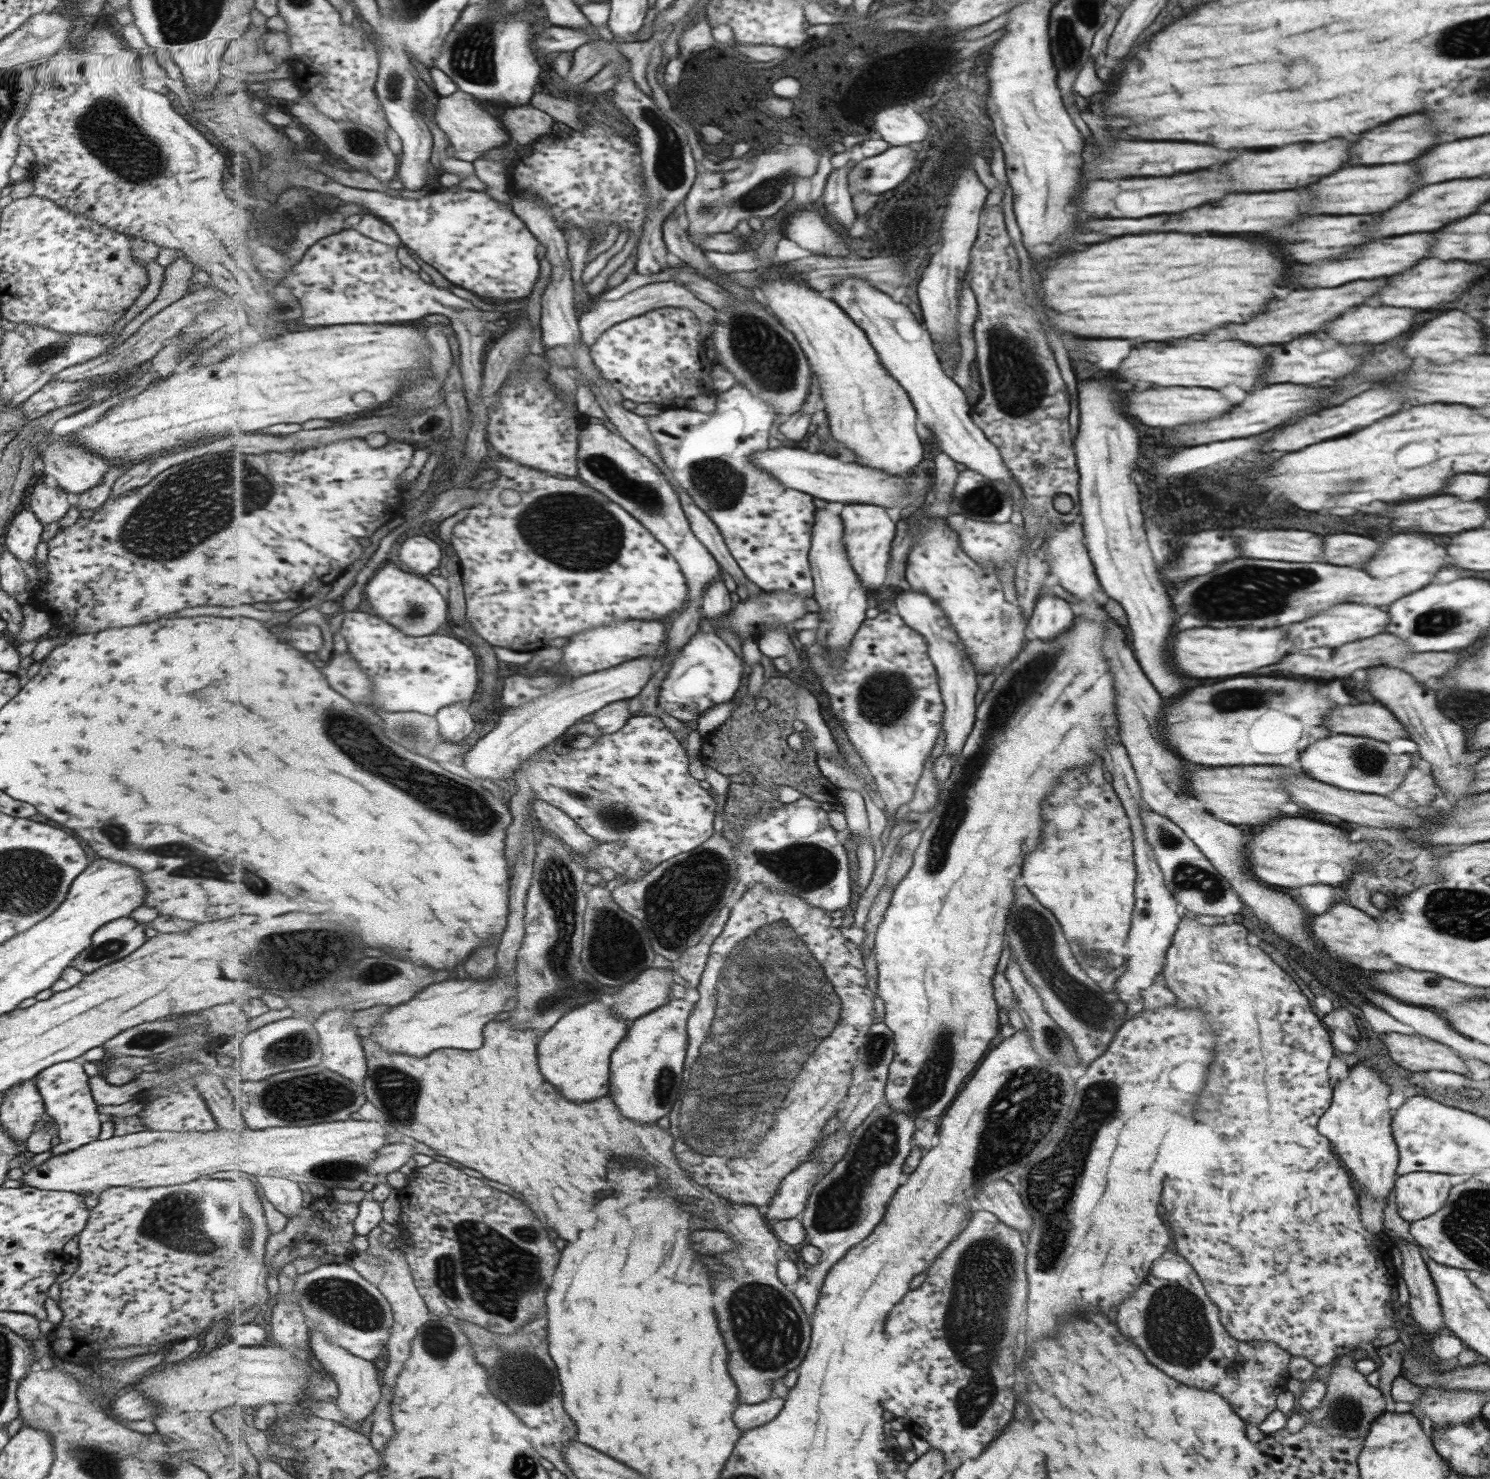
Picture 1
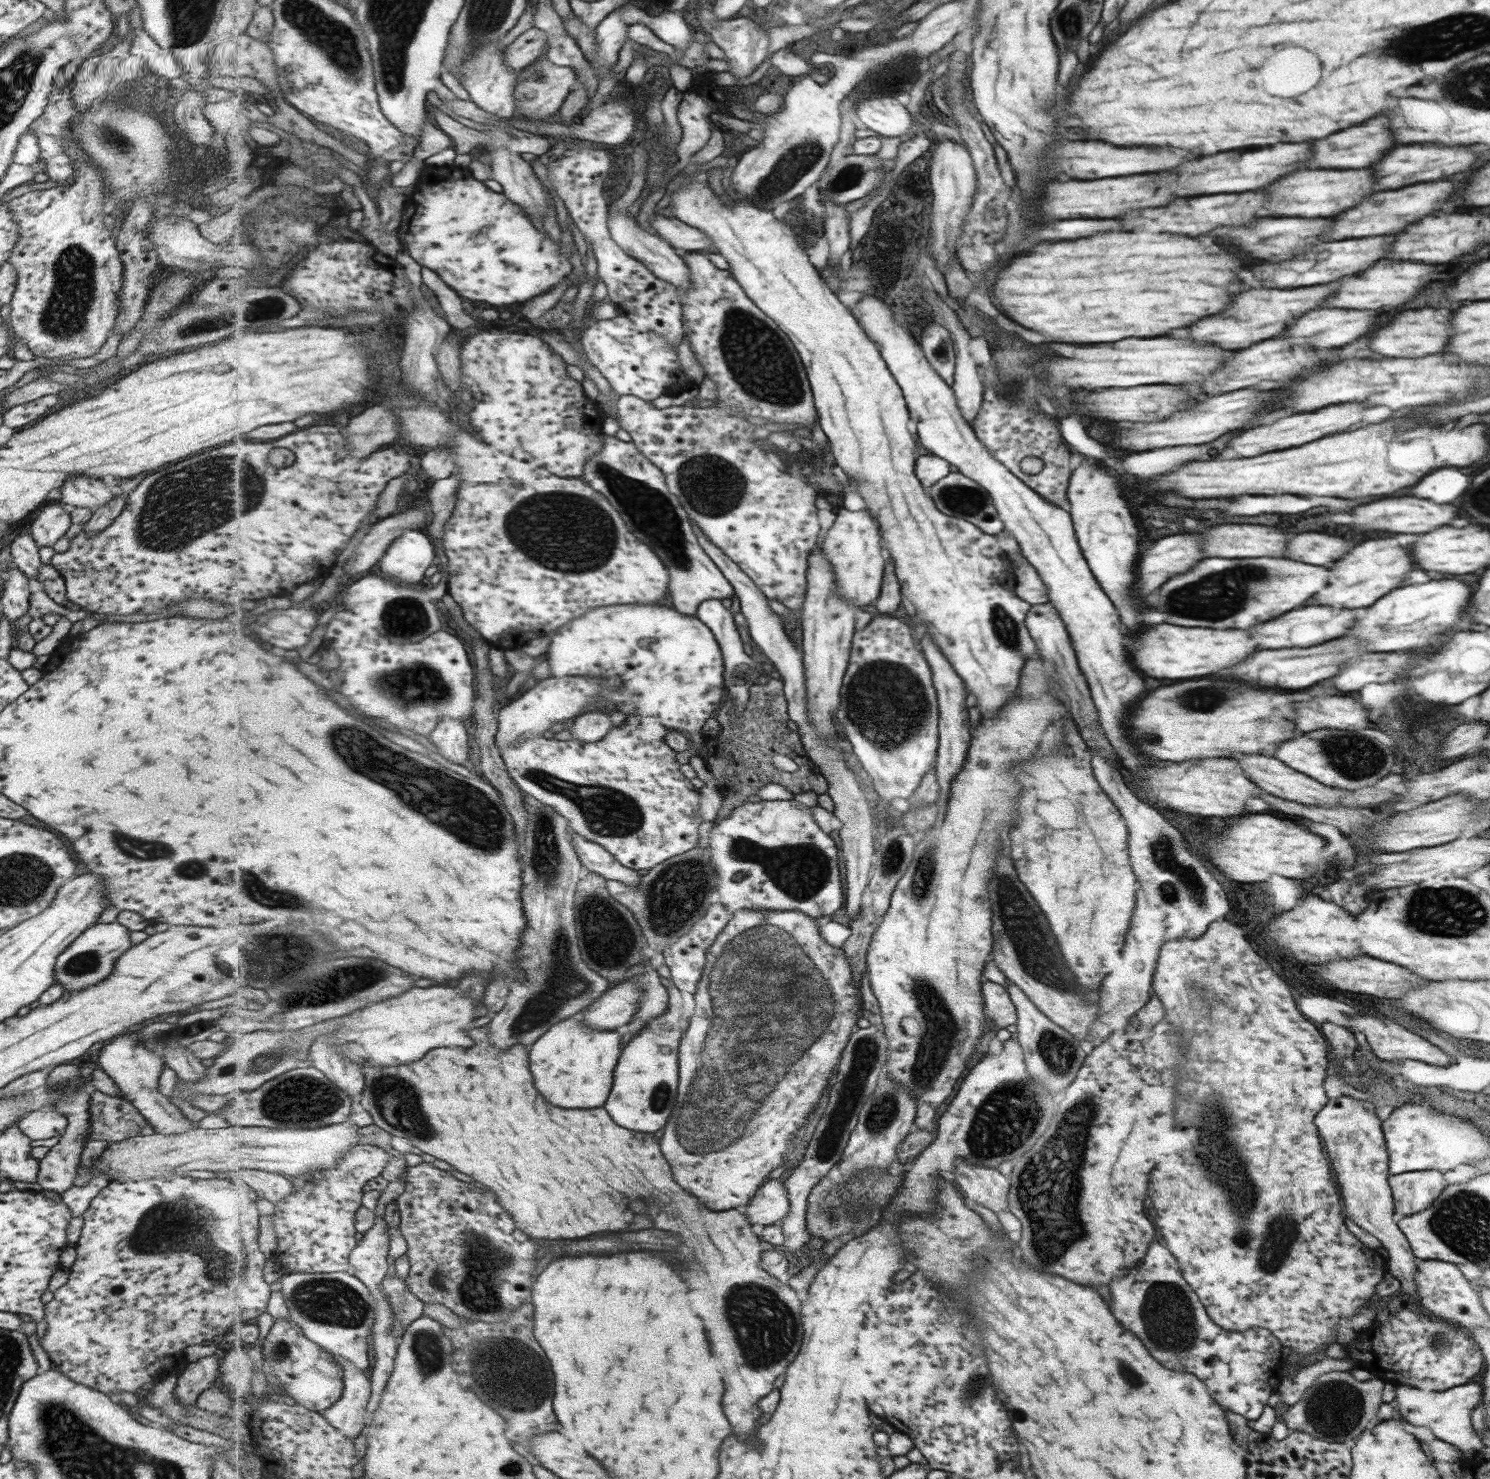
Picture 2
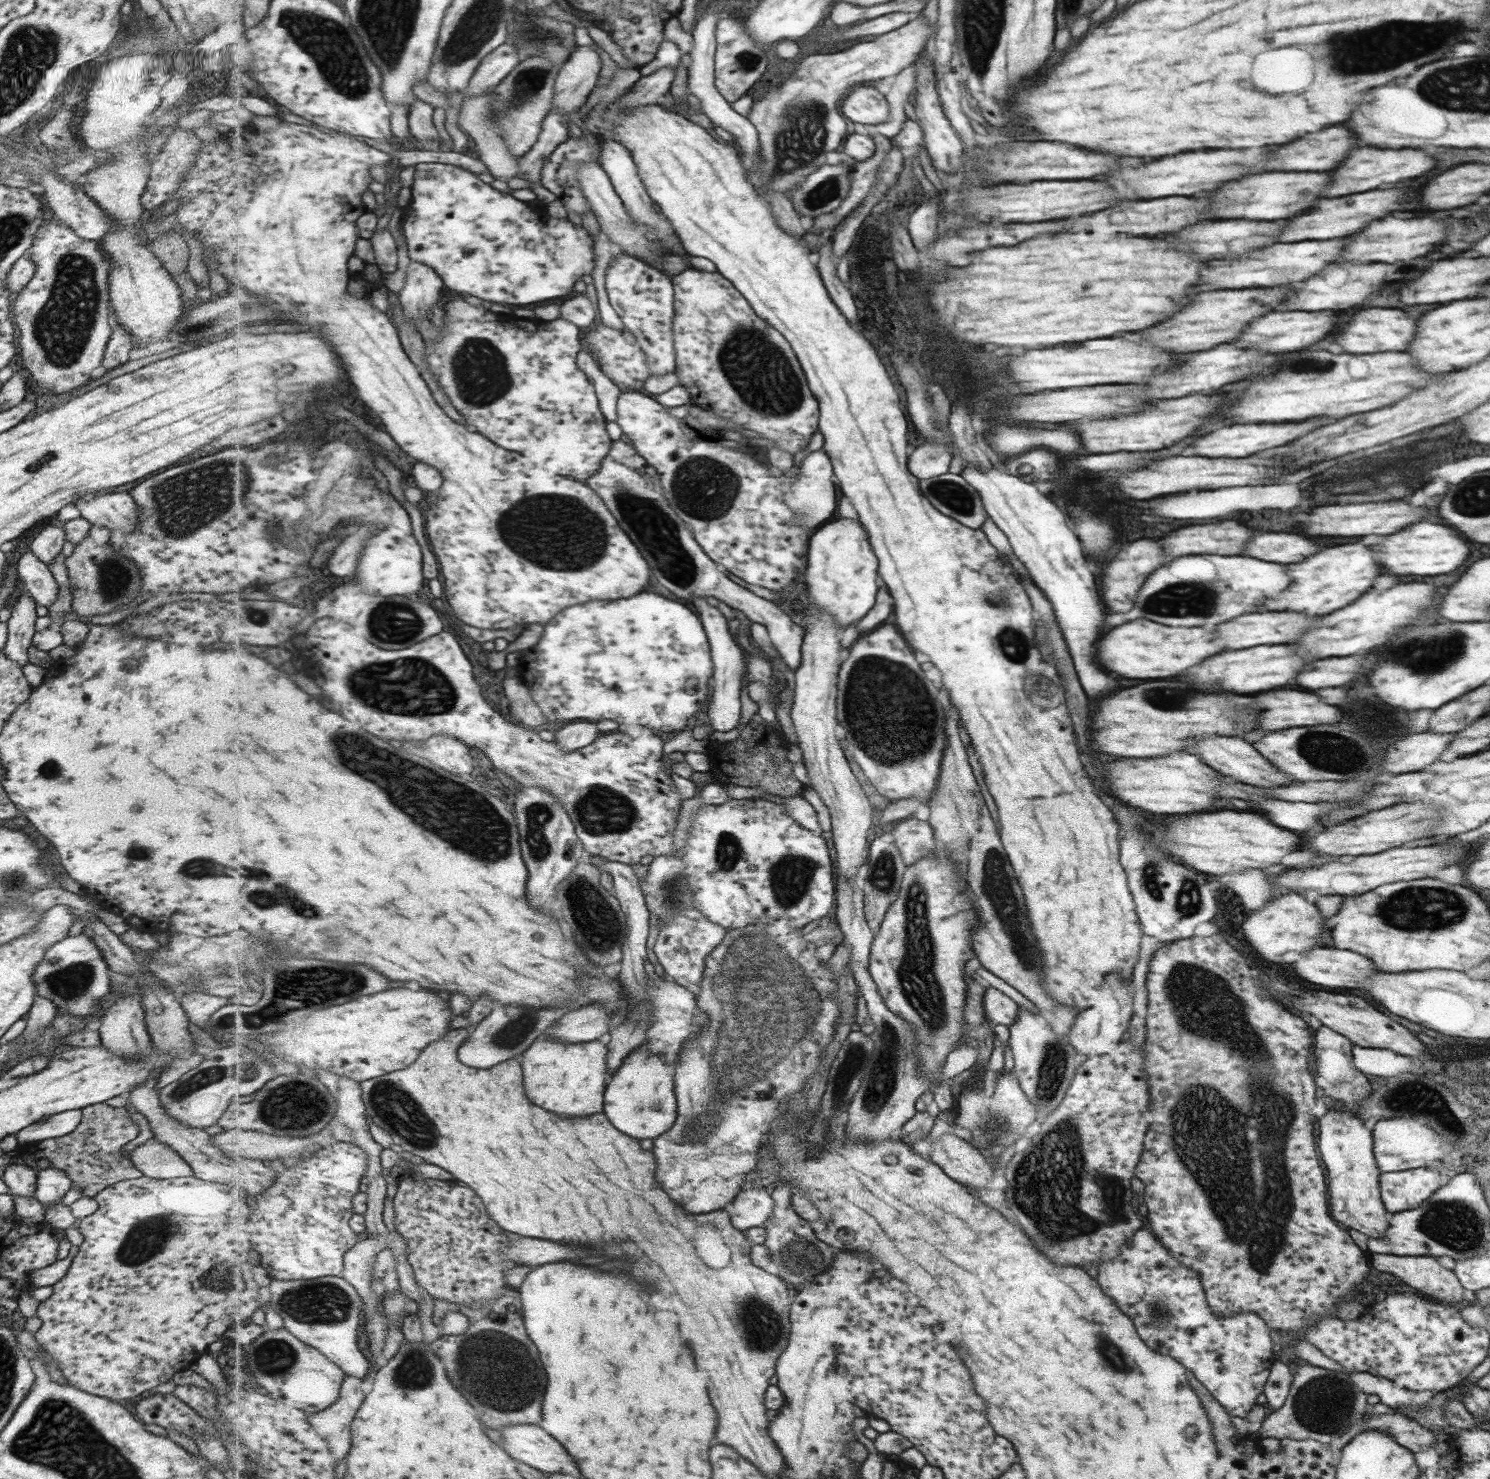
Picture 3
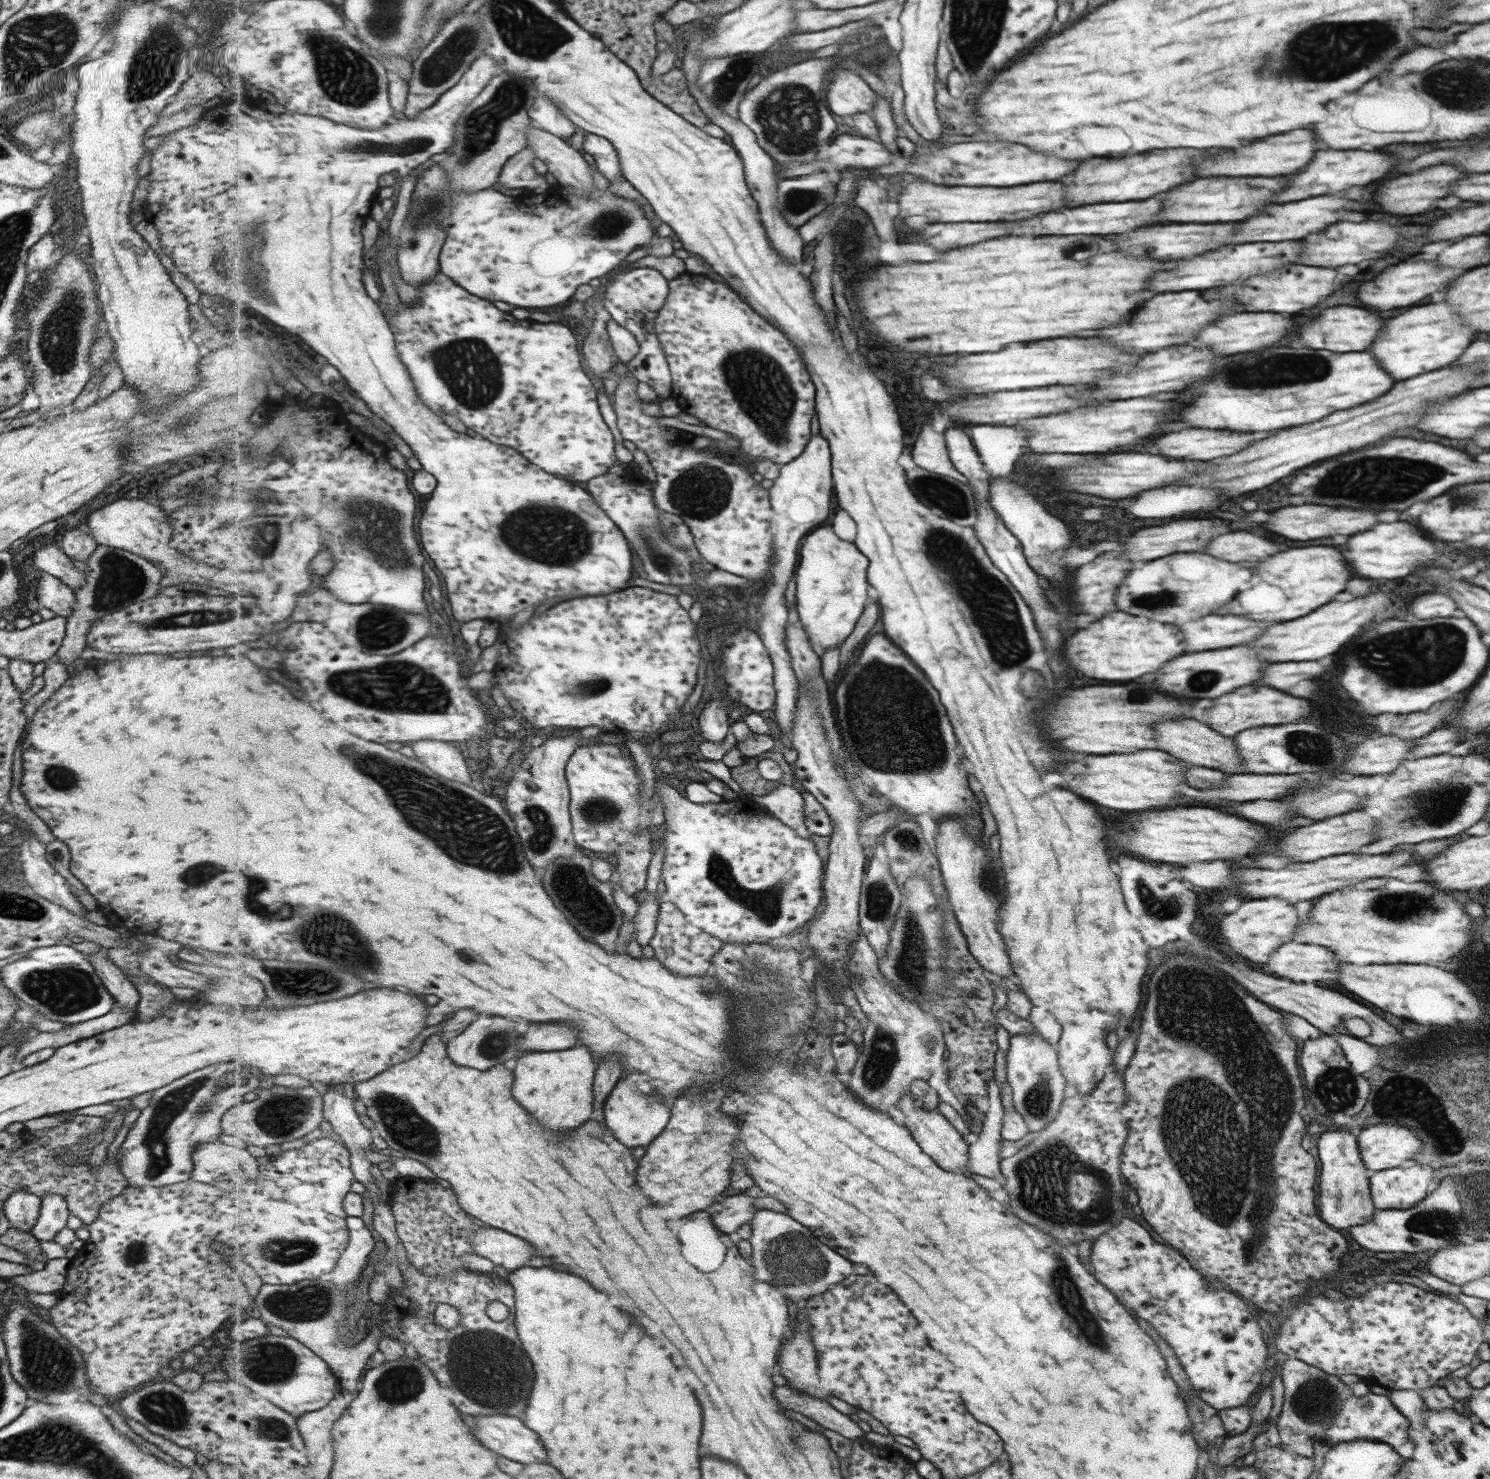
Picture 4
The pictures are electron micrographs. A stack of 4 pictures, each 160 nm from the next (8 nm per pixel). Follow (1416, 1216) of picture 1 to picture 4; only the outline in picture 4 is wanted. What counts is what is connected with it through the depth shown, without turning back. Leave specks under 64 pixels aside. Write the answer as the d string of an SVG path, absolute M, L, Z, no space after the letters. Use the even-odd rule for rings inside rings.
M1408 1163L1395 1168L1370 1172L1372 1203L1376 1210L1399 1211L1416 1207L1431 1182L1431 1168Z

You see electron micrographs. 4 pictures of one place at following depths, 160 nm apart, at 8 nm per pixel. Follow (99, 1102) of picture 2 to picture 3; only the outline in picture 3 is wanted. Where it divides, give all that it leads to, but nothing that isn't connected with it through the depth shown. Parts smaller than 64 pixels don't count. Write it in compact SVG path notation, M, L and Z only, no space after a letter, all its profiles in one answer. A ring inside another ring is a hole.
M105 1103L92 1104L81 1110L81 1122L65 1136L24 1143L16 1159L9 1163L21 1163L37 1172L45 1167L55 1167L65 1172L71 1188L81 1188L81 1196L93 1197L120 1180L139 1178L140 1173L132 1162L117 1152L124 1144L137 1136L137 1125L129 1117L125 1107L113 1108Z

